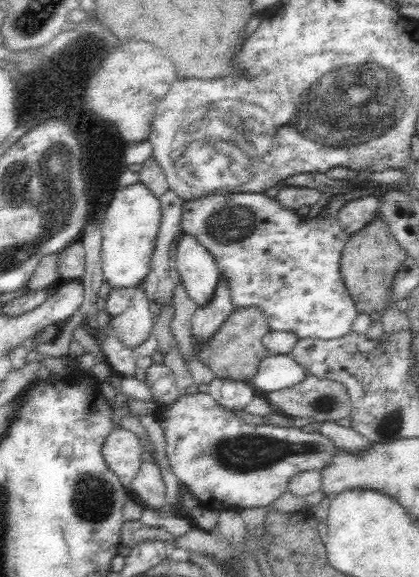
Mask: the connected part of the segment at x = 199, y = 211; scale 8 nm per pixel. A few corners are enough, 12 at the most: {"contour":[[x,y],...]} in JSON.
{"contour":[[263,192],[187,200],[180,224],[271,331],[357,317],[337,216]]}

